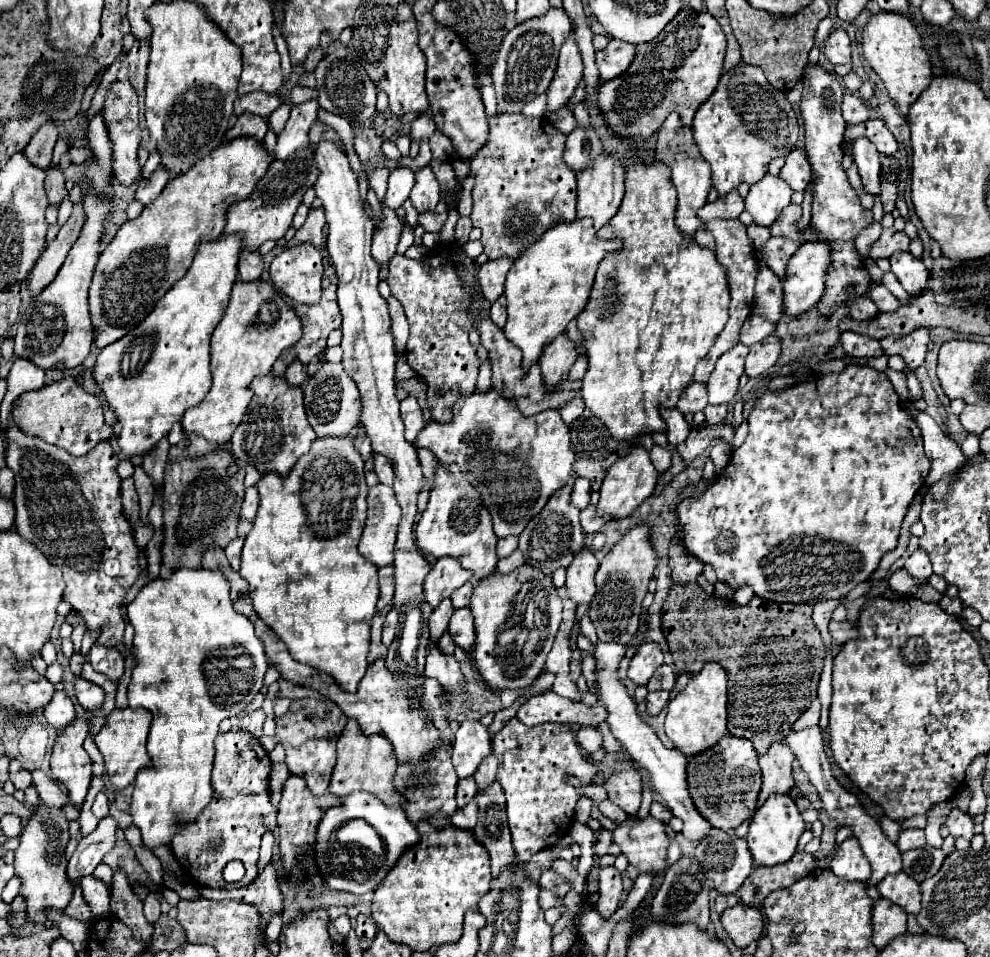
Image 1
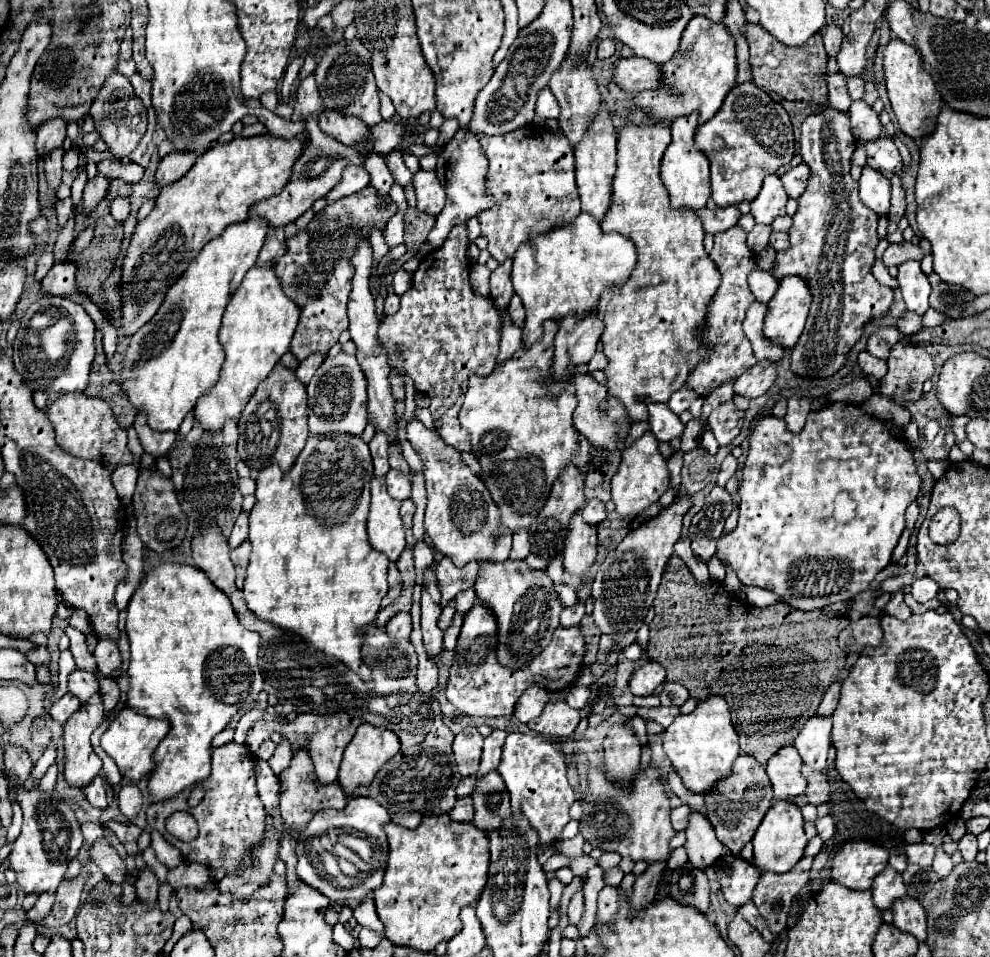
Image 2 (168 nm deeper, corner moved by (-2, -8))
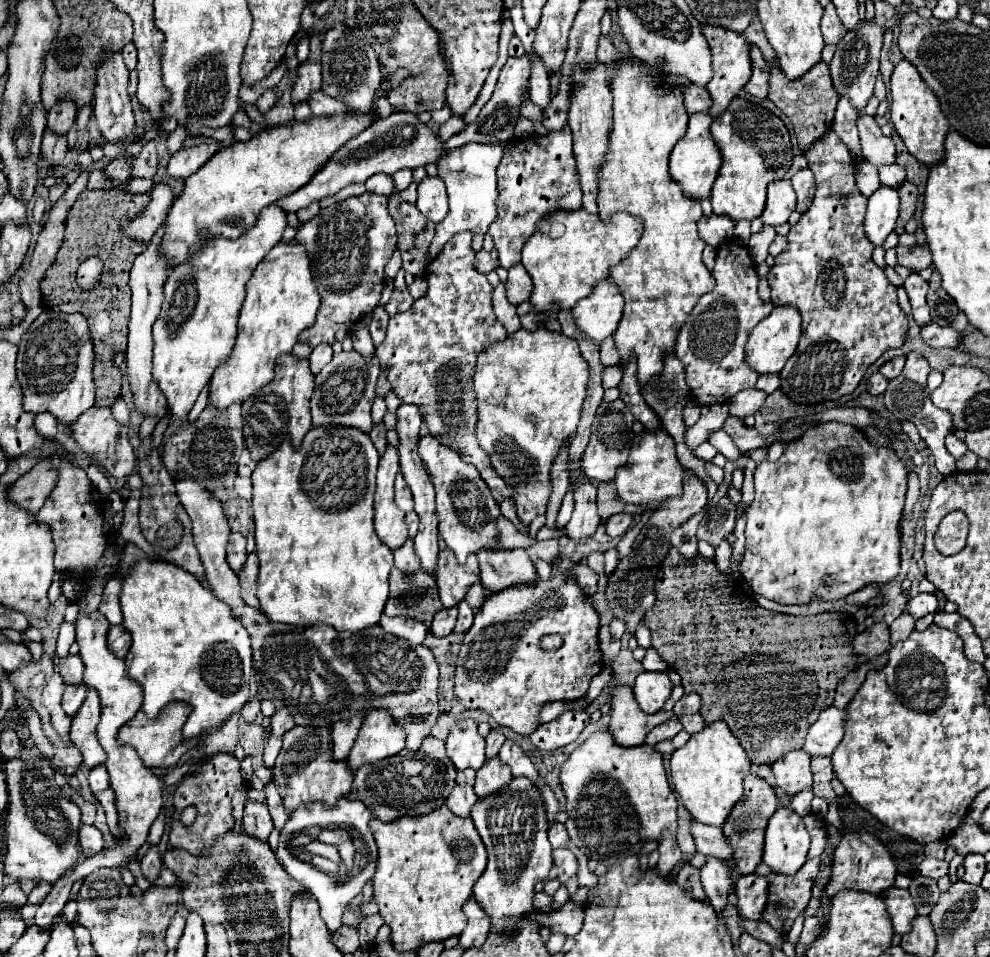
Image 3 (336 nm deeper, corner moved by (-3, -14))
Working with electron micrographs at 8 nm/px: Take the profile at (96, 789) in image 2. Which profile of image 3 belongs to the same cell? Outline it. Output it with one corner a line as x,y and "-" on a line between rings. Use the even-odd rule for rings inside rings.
104,766
92,768
92,770
90,770
90,776
88,776
88,784
90,784
90,788
92,788
94,794
96,794
96,792
102,792
102,790
106,790
106,788
110,788
106,768
104,768

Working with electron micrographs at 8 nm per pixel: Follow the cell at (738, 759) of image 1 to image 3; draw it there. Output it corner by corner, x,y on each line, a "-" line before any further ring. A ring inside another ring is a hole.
748,774
744,778
744,796
742,800
732,808
728,820
722,826
722,832
728,840
728,844
734,848
734,864
738,874
750,874
756,870
758,862
762,860
762,848
764,848
764,830
768,824
768,818
778,810
778,798
774,788
760,776

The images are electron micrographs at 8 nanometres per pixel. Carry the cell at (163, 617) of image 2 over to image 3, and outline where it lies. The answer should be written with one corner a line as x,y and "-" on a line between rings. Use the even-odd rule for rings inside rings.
140,560
124,578
120,604
124,614
122,626
132,634
132,646
128,656
124,658
126,674
130,676
130,680
142,686
144,700
140,710
148,718
160,716
160,712
172,702
188,704
192,708
192,714
182,728
182,736
184,740
190,740
204,736
208,728
224,724
234,712
242,710
242,706
250,700
250,636
230,614
230,608
222,600
218,600
196,576
168,562

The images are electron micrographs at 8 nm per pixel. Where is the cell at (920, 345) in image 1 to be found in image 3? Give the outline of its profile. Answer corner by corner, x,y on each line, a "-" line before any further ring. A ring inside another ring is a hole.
912,352
906,356
906,366
902,370
900,376
896,376
896,380
890,380
886,392
884,392
884,402
886,402
886,408
890,410
890,414
902,422
902,420
908,420
912,422
916,428
918,428
918,434
922,436
922,440
928,444
932,456
934,456
934,462
936,462
936,468
942,476
950,476
956,472
956,458
946,450
946,444
944,444
944,438
954,432
954,424
952,424
952,416
950,412
944,412
940,408
936,408
930,400
930,392
926,390
926,378
930,374
930,364
928,360
918,354
918,352

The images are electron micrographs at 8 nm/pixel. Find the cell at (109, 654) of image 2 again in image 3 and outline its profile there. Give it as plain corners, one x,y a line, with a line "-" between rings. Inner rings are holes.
110,626
108,630
108,650
118,656
124,658
128,654
130,648
130,632
124,626

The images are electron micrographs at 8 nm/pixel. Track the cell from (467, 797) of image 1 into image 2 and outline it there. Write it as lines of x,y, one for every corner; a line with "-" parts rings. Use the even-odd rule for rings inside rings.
467,776
467,778
461,778
459,786
457,786
457,796
469,796
473,790
475,790
475,776

